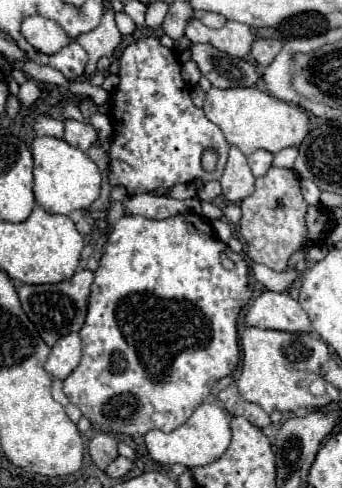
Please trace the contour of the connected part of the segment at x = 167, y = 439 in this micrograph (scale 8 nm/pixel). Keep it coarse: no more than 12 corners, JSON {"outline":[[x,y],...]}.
{"outline":[[203,402],[173,432],[145,434],[165,466],[205,466],[231,442],[231,416]]}

